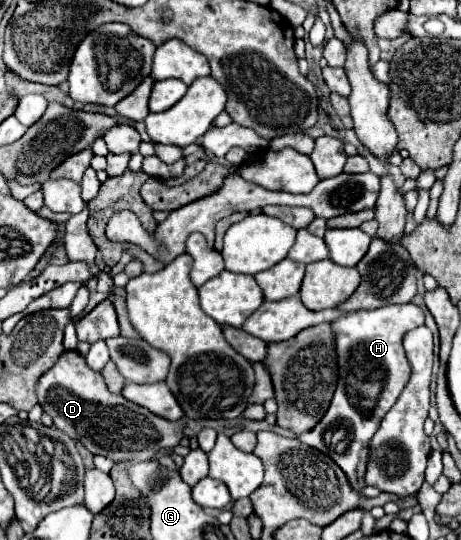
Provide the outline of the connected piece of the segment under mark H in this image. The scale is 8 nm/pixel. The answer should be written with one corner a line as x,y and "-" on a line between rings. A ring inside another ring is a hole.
414,303
386,305
374,311
354,311
332,321
336,357
338,357
338,385
334,391
334,399
330,409
322,417
322,421
312,431
300,435
298,439
302,439
306,445
314,449
322,449
322,453
330,455
338,465
342,465
344,473
348,473
348,479
356,491
360,491
356,479
358,453
360,449
368,447
370,439
378,431
382,417
396,403
400,391
410,379
410,365
404,355
402,337
406,331
420,327
422,323
424,323
424,313
-
338,419
346,419
346,421
338,421
-
330,429
332,435
334,431
348,433
350,443
344,453
336,453
324,443
324,435

